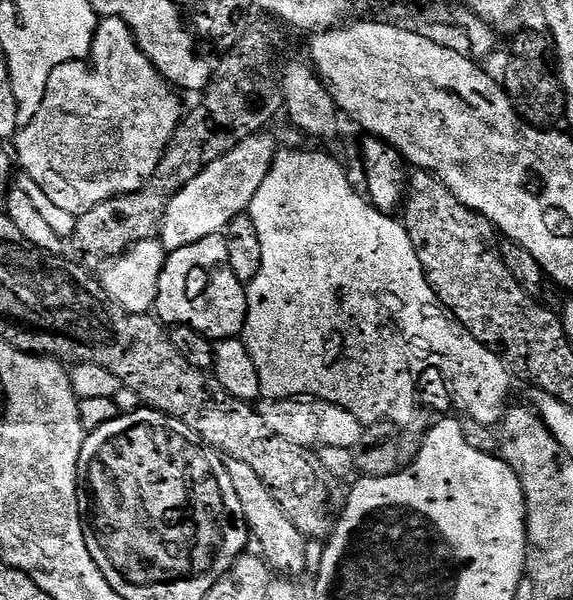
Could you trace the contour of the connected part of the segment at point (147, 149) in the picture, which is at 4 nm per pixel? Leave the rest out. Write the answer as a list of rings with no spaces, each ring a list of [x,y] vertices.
[[[102,17],[98,23],[98,30],[94,33],[94,42],[90,48],[88,60],[70,61],[67,65],[56,67],[56,71],[52,71],[52,75],[48,79],[48,91],[44,95],[44,103],[40,103],[40,111],[36,111],[36,115],[27,125],[19,128],[16,134],[16,142],[18,141],[18,153],[16,149],[17,164],[19,161],[22,164],[23,171],[32,180],[39,181],[42,184],[42,189],[46,192],[48,199],[47,202],[51,206],[68,211],[74,217],[79,218],[82,214],[92,211],[92,207],[96,207],[96,203],[104,203],[113,197],[131,193],[140,187],[144,187],[144,183],[148,183],[148,179],[156,171],[160,159],[166,154],[172,135],[178,129],[178,125],[182,122],[184,116],[182,101],[173,92],[175,90],[171,83],[159,73],[158,68],[147,57],[145,50],[139,44],[138,38],[134,36],[130,24],[120,17]]]

